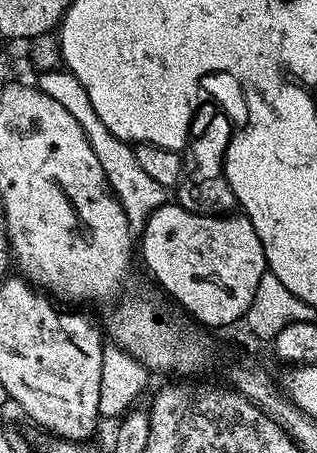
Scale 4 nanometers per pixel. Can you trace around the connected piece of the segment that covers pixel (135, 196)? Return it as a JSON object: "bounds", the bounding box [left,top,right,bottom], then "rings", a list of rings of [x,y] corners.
{"bounds":[36,67,167,235],"rings":[[[62,67],[47,69],[37,75],[39,76],[38,81],[36,80],[37,89],[44,91],[44,95],[56,99],[56,103],[60,103],[60,107],[64,107],[64,111],[68,111],[68,115],[72,115],[76,123],[80,123],[80,131],[84,131],[88,143],[92,143],[92,151],[96,151],[96,159],[100,159],[100,167],[104,167],[104,175],[108,179],[111,191],[114,192],[114,198],[124,209],[131,233],[140,235],[152,214],[162,205],[167,204],[167,189],[156,183],[156,179],[152,179],[140,168],[133,144],[112,135],[112,131],[108,131],[104,123],[100,123],[100,115],[96,115],[96,111],[92,108],[92,99],[88,99],[88,91],[84,91],[76,75],[72,75]]]}

